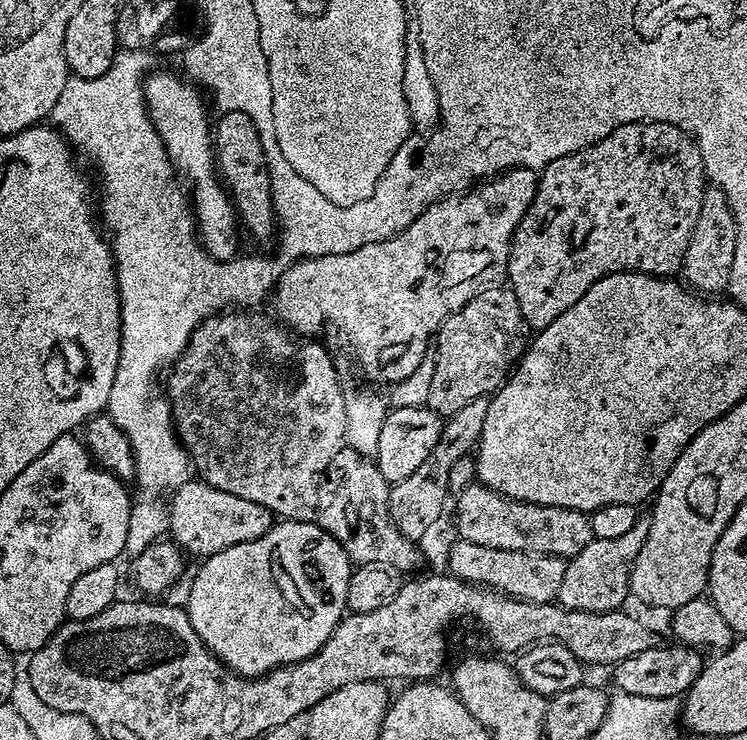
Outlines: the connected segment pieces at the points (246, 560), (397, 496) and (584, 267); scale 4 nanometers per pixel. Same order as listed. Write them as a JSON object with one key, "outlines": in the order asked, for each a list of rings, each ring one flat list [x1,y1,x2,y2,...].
{"outlines":[[[281,519,273,525,269,532,262,534,262,538,242,542,238,546,230,546,218,554,207,557,201,564,204,565,201,566,200,573,197,574,196,581,192,584,192,593,188,596,188,604,186,603,187,614,192,619,192,628,203,637,205,643,217,656,242,676,253,678,263,676,264,673,273,672,275,668,280,668,284,664,297,664,316,655,316,652,335,634,336,628,339,627,350,608,349,592,352,589,354,561,336,537,316,524,307,524,301,520]],[[487,399,475,400,462,406,462,410,451,413,444,426,444,435,441,436,438,447,432,451,431,458,418,470,414,470,414,474,404,480,395,481,392,488,392,518,400,533,407,536,409,541,420,542,443,518,444,511,447,508,449,511,450,501,454,496,450,486,450,472,460,467,471,448,473,451,479,445,480,438,484,435,489,405]],[[645,120,618,126,618,130,614,130,589,148,583,148,574,154,566,154,550,162,539,173,538,180,540,185,536,200,529,208,528,215,524,217,523,224,516,230,506,273,507,279,512,279,510,287,522,306,525,320,536,330,550,326,554,318,570,310,570,306,574,306,574,302,578,302,578,298,582,298,586,290,590,290,590,286,594,286,594,282,598,282,603,276,613,276,616,272,646,272,649,276,668,278,676,274,672,272,679,273,683,269,685,258,688,257,688,248,692,245,696,228,700,225,700,215,706,206,704,195,708,192,708,184,710,185,710,173,706,167,704,149,700,147,700,141,692,133,679,128,676,124]]]}

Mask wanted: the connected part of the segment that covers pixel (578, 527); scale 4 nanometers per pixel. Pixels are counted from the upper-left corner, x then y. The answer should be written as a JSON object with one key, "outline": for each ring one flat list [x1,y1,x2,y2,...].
{"outline":[[479,482,469,485,455,497,454,512,455,508,459,535,480,546,571,558,597,539,589,513,562,506,534,504,530,500,513,500,498,489]]}

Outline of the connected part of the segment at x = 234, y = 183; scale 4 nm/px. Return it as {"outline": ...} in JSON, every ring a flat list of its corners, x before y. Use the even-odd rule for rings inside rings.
{"outline":[[225,111,221,116,224,117,214,124,214,144,218,149,218,166,234,197,239,219,248,220,252,228,268,228,277,217,272,189,273,169,268,168,264,140,260,137,261,125,251,112]]}

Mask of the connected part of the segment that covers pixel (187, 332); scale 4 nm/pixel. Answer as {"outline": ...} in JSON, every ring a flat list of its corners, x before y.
{"outline":[[130,48,120,50,116,53,116,60,110,66,110,70,106,70,106,74,102,74,98,78,90,78,69,75,66,86,62,90,62,98,58,98,58,102,54,106,50,120,59,131,63,132,68,143,73,149,85,152,90,159,96,163,96,168,100,171,100,188,104,191,104,220,108,223,108,228,112,231,110,235,110,244,114,249,114,259,116,262,116,283,120,286,120,362,118,370,114,376,114,386,111,388,110,398,106,409,107,415,112,417,118,427,127,434,128,441,131,442,132,455,134,457,134,476,140,482,140,488,144,491,144,497,139,497,138,503,132,511,130,518,130,530,128,531,127,548,140,548,140,544,144,544,144,540,151,540,153,544,157,543,152,536,158,539,160,537,160,528,170,528,170,512,164,509,164,491,167,488,177,490,194,476,194,464,190,459,188,449,182,443,175,427,174,417,172,415,172,405,165,393,162,391,162,373,171,369,172,365,180,359,180,355,184,353,184,348,188,344,188,340,196,333,196,327,209,320,210,317,217,315,216,313,216,258,208,252,208,249,202,243,201,237,198,235,198,224,194,219,193,209,184,200,168,201,167,184,172,180,172,168,174,172,174,164,170,159,168,149,165,145,162,133,156,127,152,132,152,172,142,172,142,156,140,152,148,152,148,136,150,136,150,125,153,124,152,117,149,115,148,105,145,103,145,85,146,77,153,71,151,51,142,48]]}

